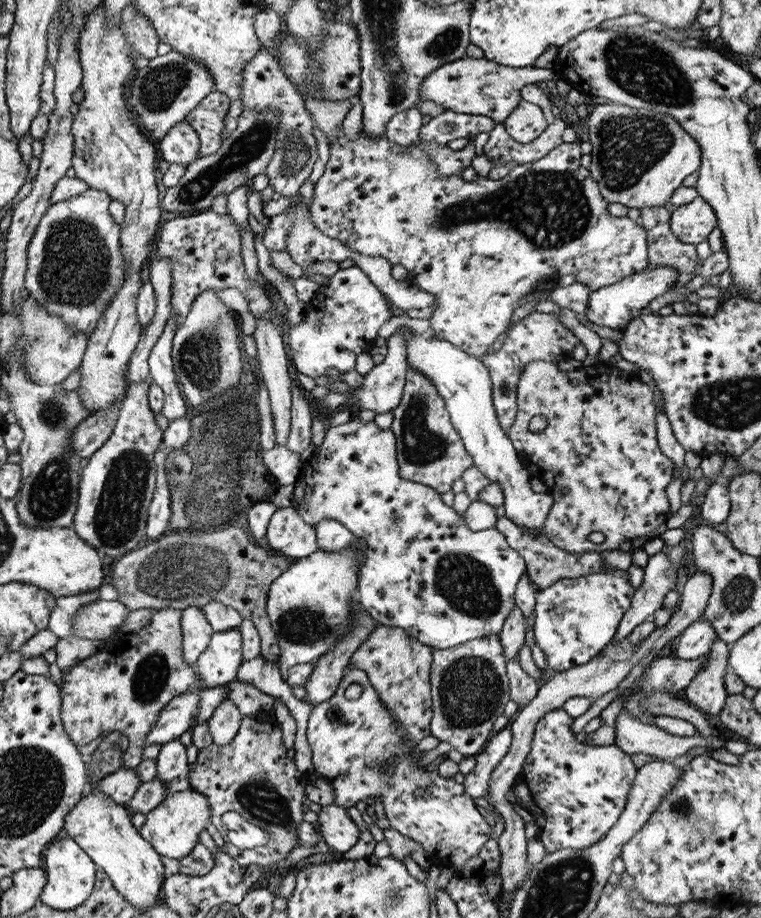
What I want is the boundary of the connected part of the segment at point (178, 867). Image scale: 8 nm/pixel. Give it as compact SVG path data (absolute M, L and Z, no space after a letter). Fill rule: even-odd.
M200 841L190 854L182 858L161 857L165 868L165 878L170 878L174 874L206 875L213 869L215 863L215 854Z

